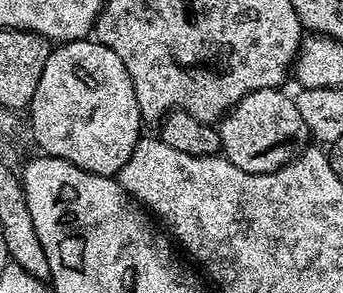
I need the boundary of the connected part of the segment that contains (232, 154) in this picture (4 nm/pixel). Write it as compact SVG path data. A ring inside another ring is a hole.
M281 88L252 91L240 99L217 126L222 140L221 156L240 167L240 171L275 173L293 161L311 140L304 119L300 119L297 100L282 92L286 91Z

